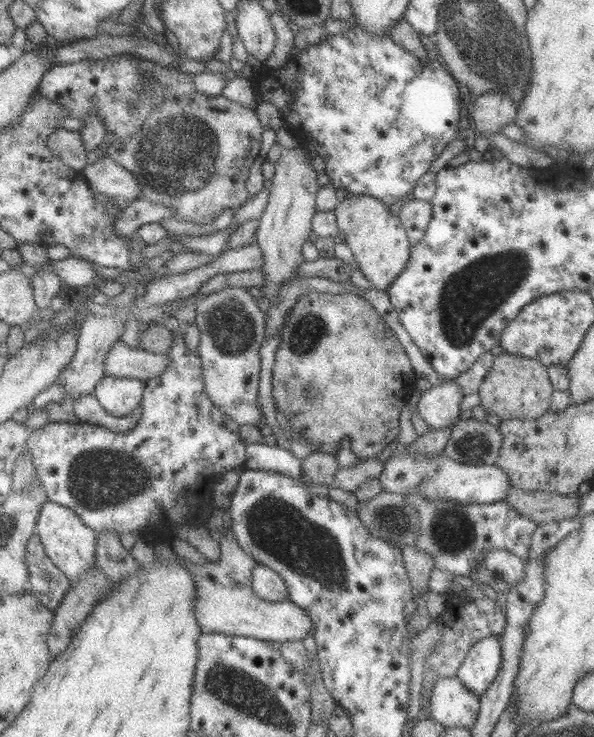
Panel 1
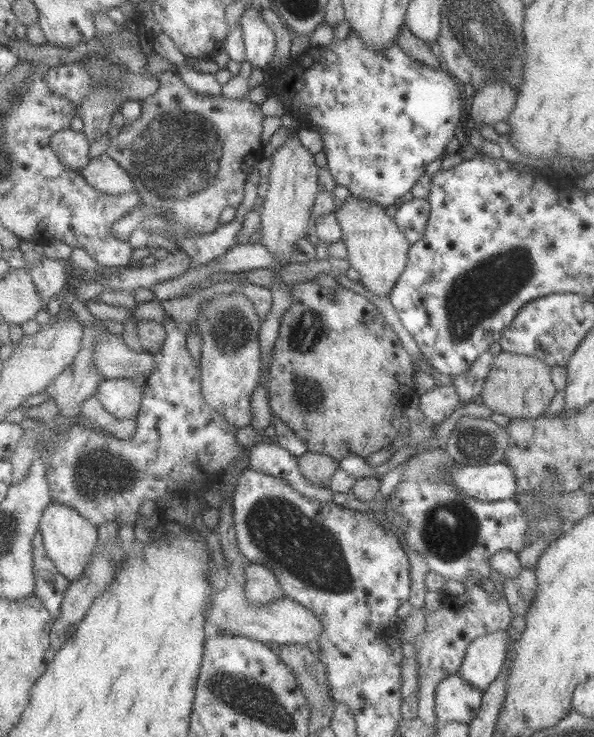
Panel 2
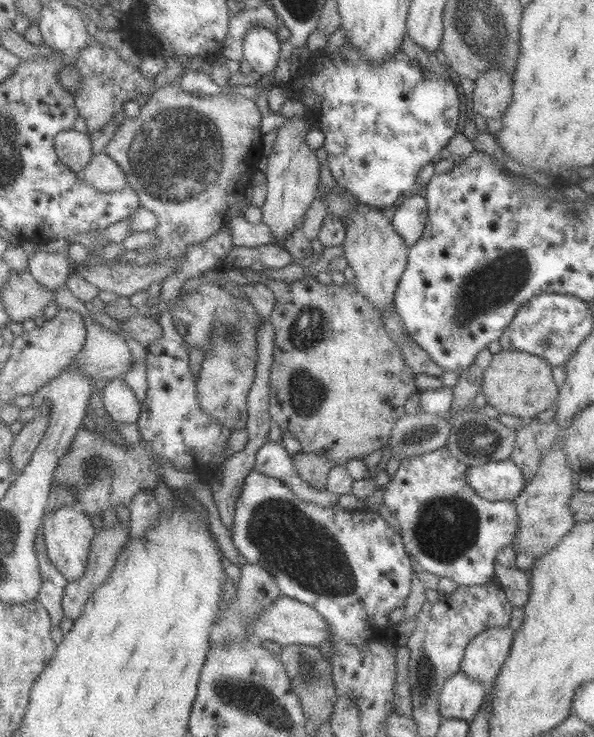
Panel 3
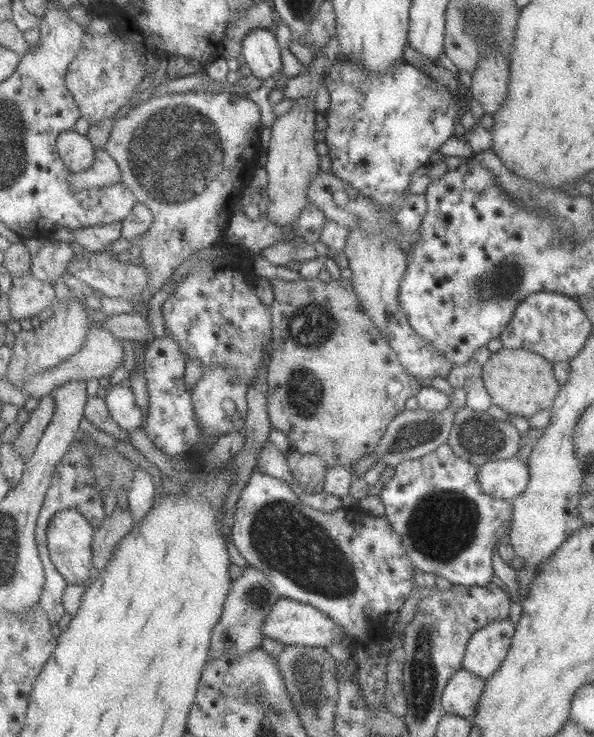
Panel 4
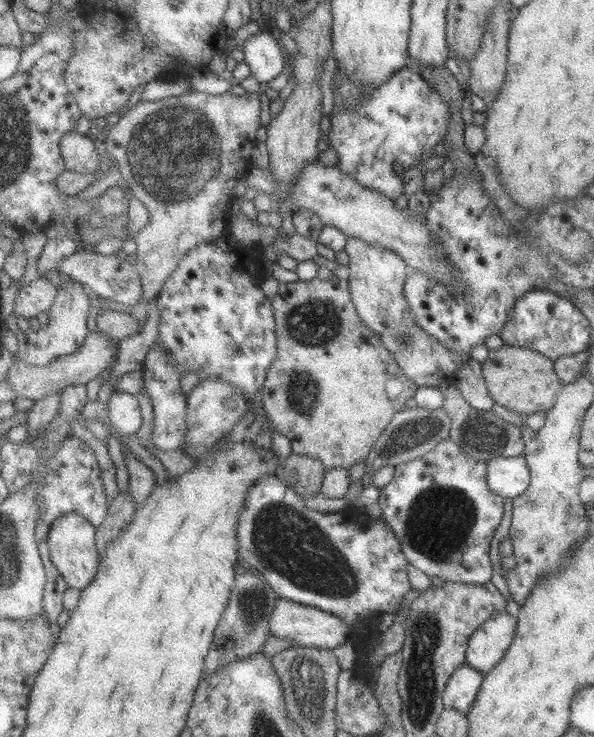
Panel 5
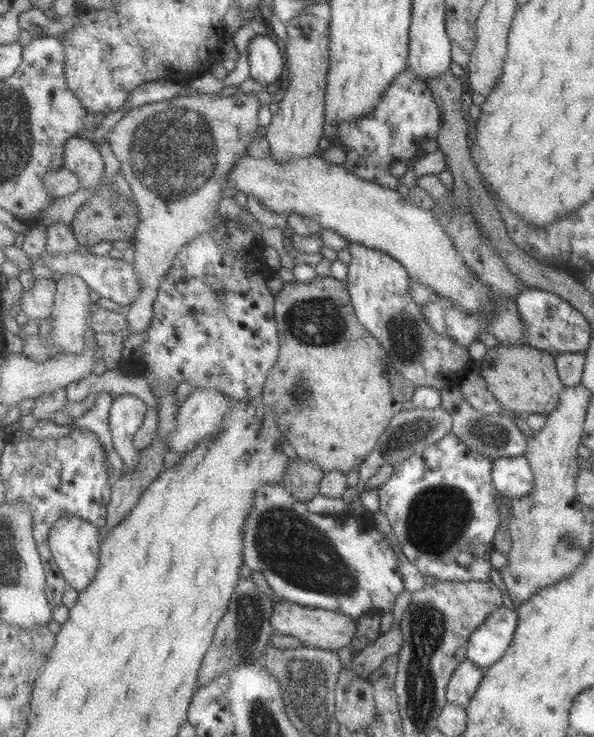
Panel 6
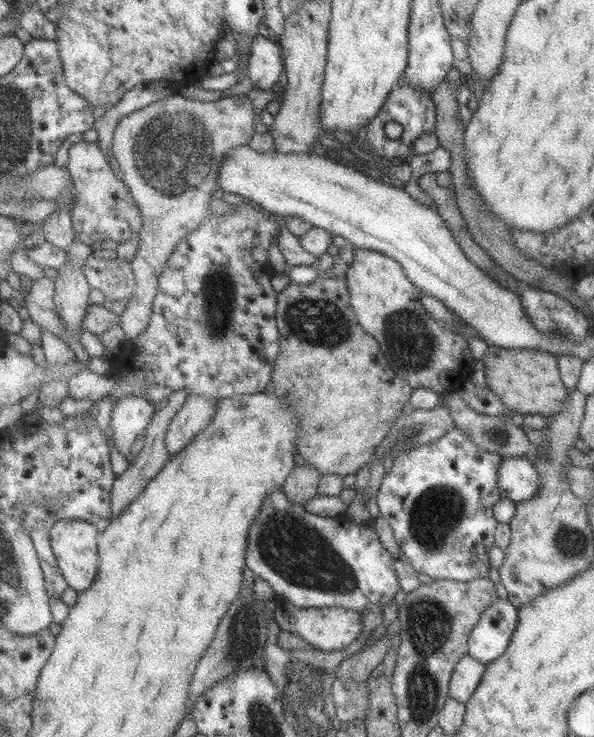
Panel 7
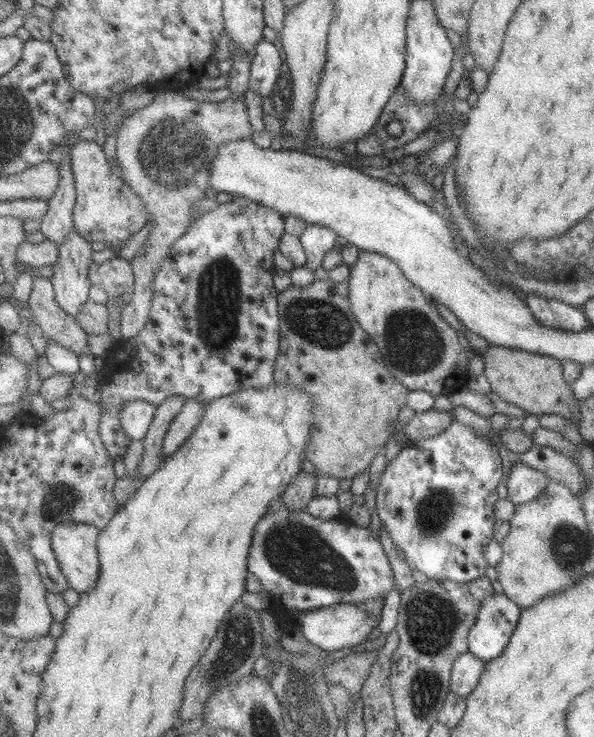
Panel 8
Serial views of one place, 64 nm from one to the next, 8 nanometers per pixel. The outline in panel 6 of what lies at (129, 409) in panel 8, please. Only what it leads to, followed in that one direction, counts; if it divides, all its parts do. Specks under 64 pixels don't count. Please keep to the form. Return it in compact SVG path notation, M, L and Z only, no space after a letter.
M123 394L113 397L110 408L109 425L112 432L114 449L120 455L126 472L133 472L140 467L141 455L133 446L137 430L145 422L147 404L137 396Z

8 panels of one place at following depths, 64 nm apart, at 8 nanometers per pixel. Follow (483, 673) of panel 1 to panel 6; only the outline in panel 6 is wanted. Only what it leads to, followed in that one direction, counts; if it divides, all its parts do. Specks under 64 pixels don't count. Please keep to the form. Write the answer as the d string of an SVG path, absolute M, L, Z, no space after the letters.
M502 606L494 610L488 615L487 620L471 635L470 647L468 648L469 660L473 660L475 664L487 670L497 663L498 660L503 659L518 631L519 621L520 616L517 607L511 610Z

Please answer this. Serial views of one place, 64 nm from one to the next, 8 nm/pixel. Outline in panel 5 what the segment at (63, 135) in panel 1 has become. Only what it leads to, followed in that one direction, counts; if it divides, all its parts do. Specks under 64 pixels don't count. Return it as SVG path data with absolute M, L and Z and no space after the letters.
M73 132L62 140L62 155L66 160L66 168L81 174L97 174L100 164L100 156L96 148L96 142Z

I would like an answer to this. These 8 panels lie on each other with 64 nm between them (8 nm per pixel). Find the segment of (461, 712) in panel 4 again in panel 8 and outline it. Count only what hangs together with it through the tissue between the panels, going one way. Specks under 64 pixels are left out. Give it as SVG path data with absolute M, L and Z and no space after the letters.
M471 652L463 654L454 662L451 691L459 696L465 696L467 699L478 687L483 673L486 671L486 663Z

